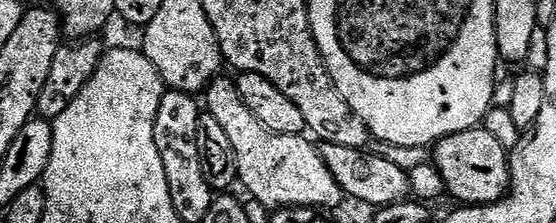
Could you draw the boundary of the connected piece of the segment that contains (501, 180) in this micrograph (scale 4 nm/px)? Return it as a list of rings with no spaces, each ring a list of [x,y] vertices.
[[[479,125],[470,131],[461,131],[455,135],[449,135],[433,144],[432,164],[443,178],[449,198],[459,199],[462,205],[483,207],[485,203],[495,203],[505,197],[510,190],[510,161],[511,156],[506,155],[506,147],[490,131],[485,131],[485,126]]]

